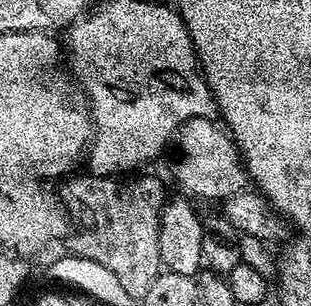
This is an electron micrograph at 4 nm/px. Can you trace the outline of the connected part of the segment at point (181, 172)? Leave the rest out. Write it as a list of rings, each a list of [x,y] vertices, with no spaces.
[[[201,116],[192,118],[178,127],[177,133],[172,141],[172,152],[174,148],[174,180],[183,188],[185,195],[190,198],[199,196],[202,200],[217,200],[223,202],[230,196],[236,195],[247,187],[248,177],[246,165],[241,156],[238,155],[238,147],[233,140],[213,119]]]

